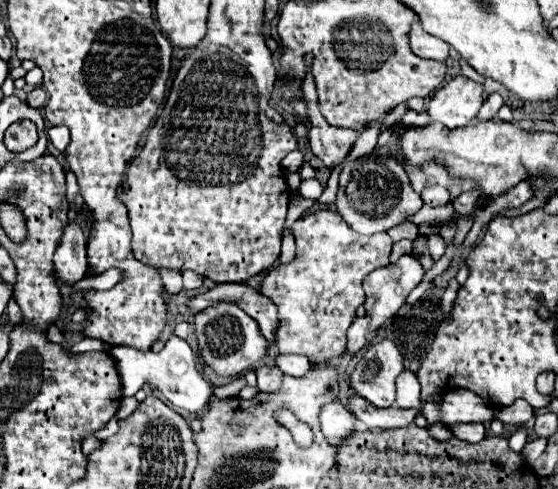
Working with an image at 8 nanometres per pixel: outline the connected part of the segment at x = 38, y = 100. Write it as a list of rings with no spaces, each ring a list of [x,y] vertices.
[[[33,88],[29,94],[27,94],[27,104],[31,108],[41,108],[47,100],[47,92],[43,88]]]

